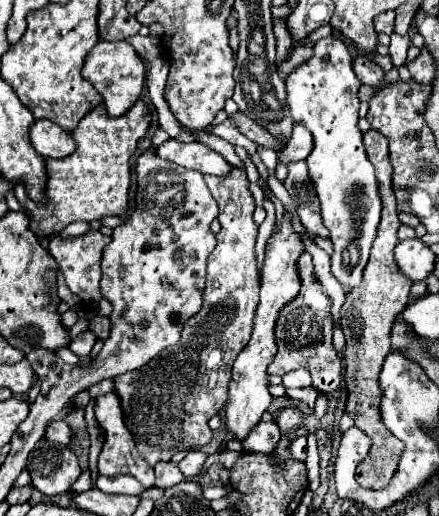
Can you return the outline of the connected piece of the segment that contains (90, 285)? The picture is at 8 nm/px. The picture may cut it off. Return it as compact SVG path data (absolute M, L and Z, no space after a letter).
M90 229L88 233L84 235L78 235L78 237L68 237L68 239L62 239L60 235L52 237L50 239L50 255L56 259L64 279L66 279L66 285L70 287L72 293L76 293L78 297L82 297L84 305L88 309L96 309L100 299L102 299L102 293L100 293L100 279L102 279L102 271L100 271L100 263L102 263L102 249L112 241L112 237L106 237L102 235L100 231L96 229Z

